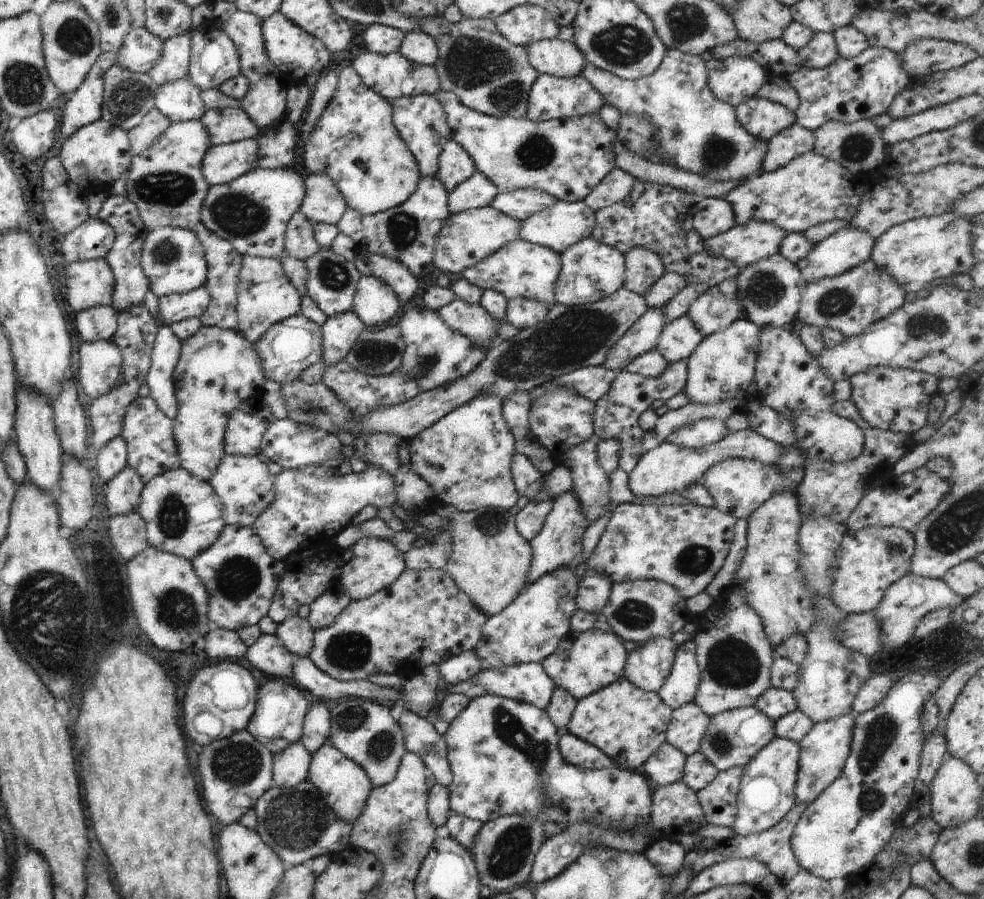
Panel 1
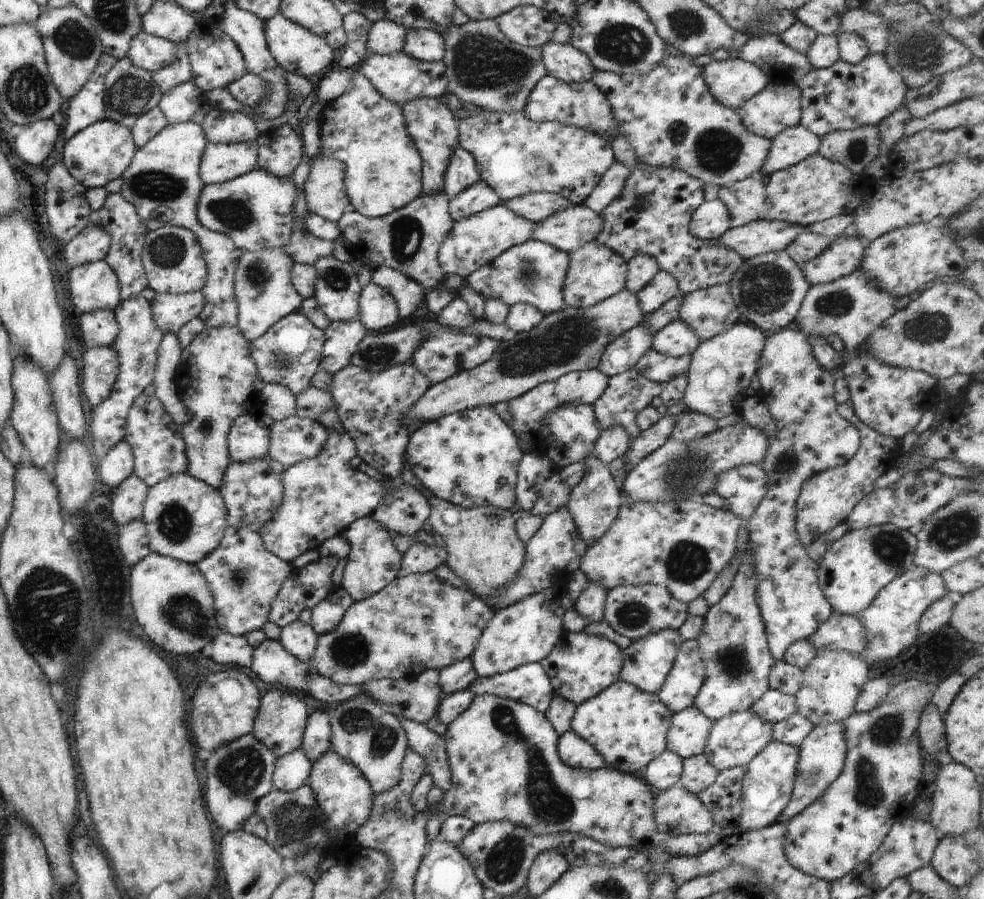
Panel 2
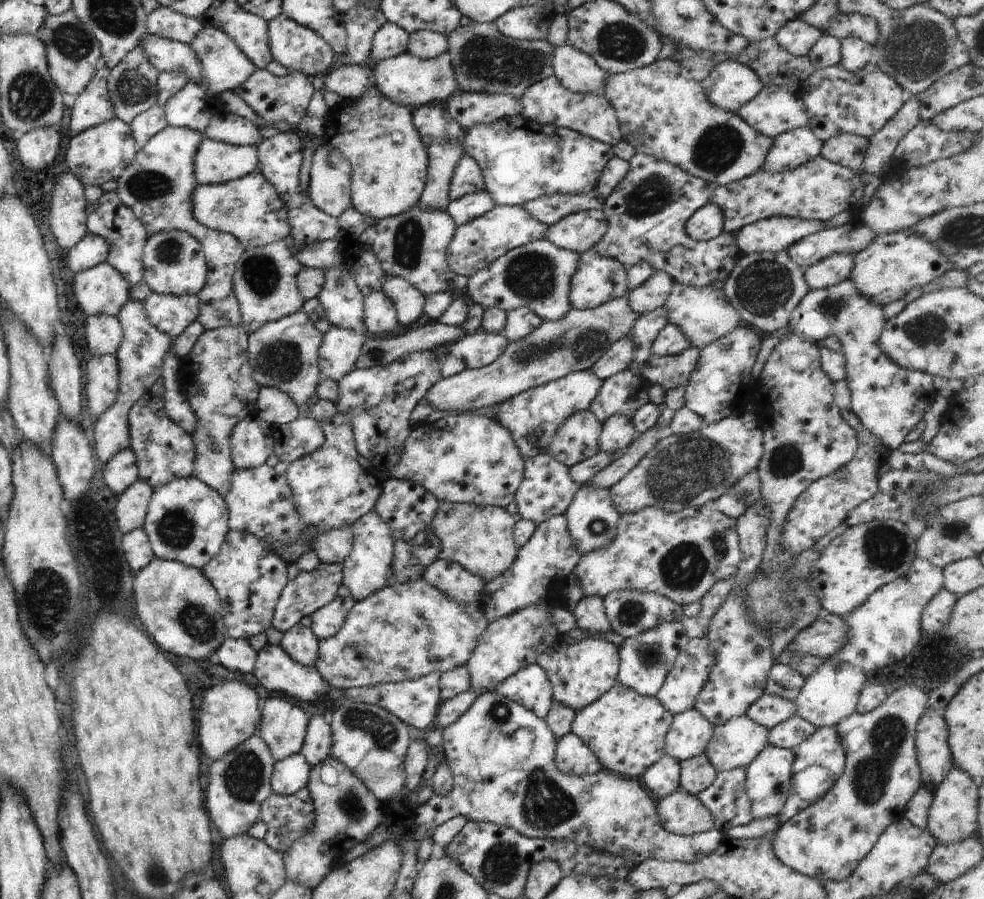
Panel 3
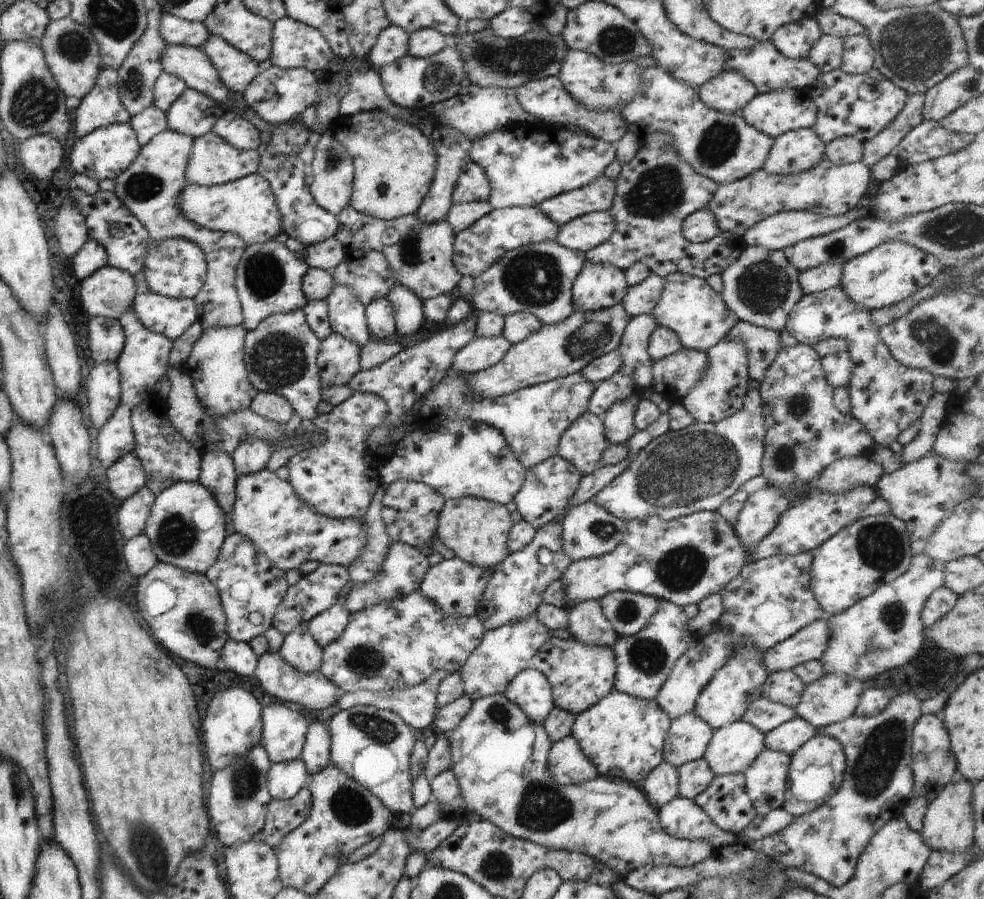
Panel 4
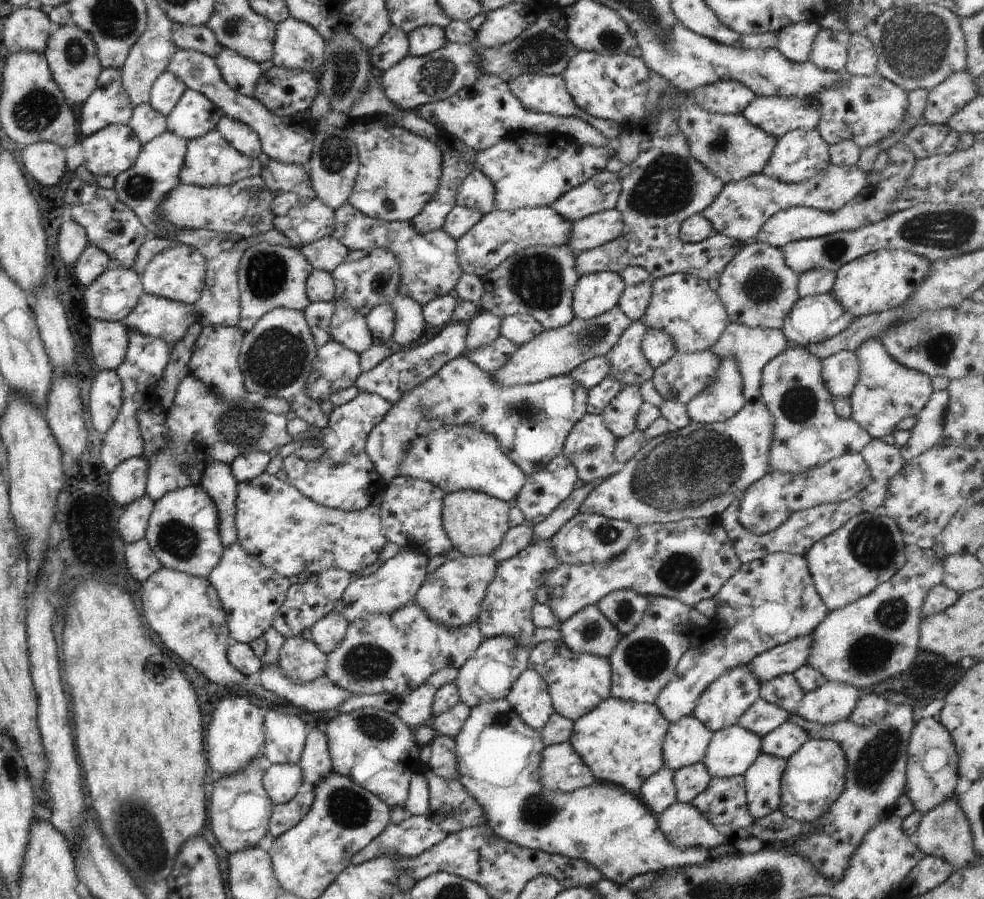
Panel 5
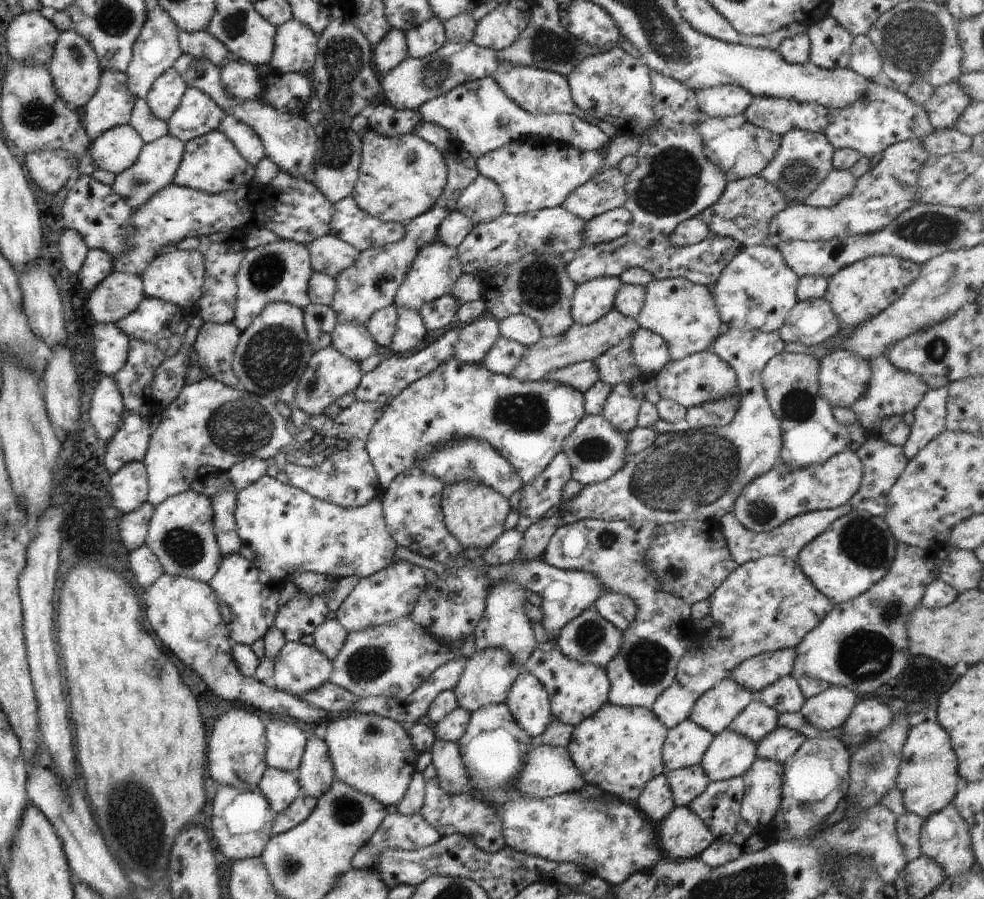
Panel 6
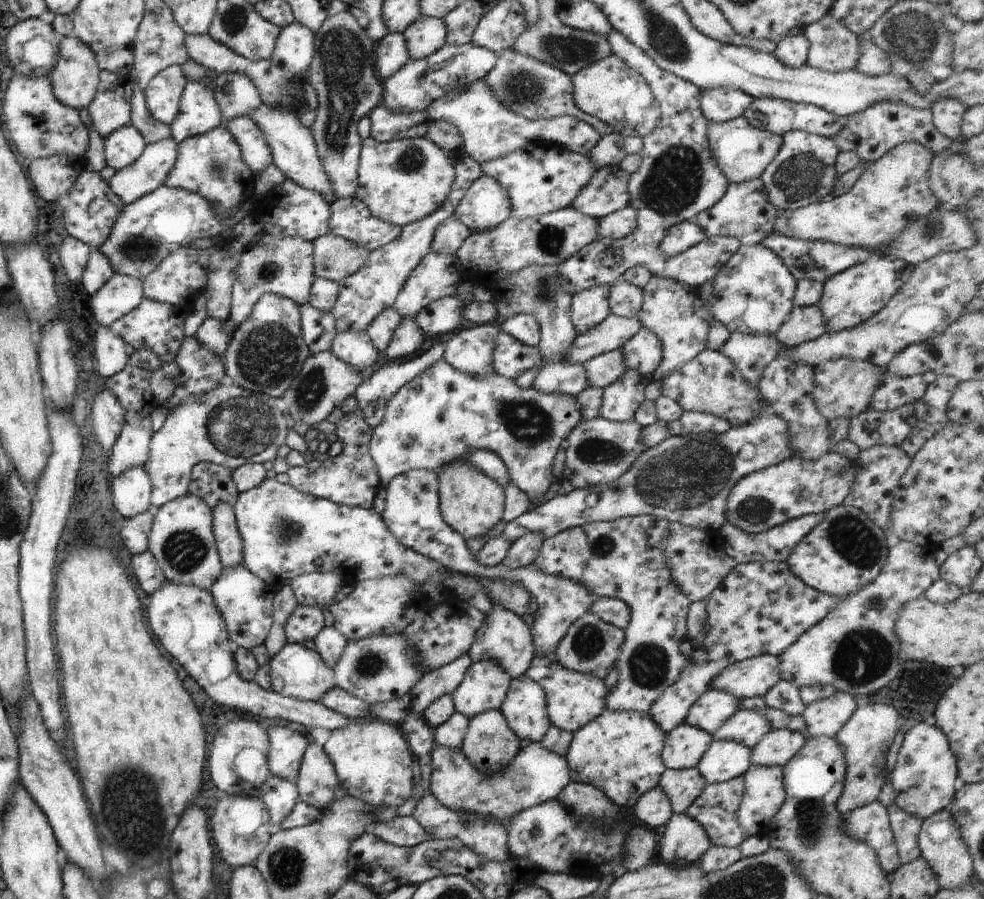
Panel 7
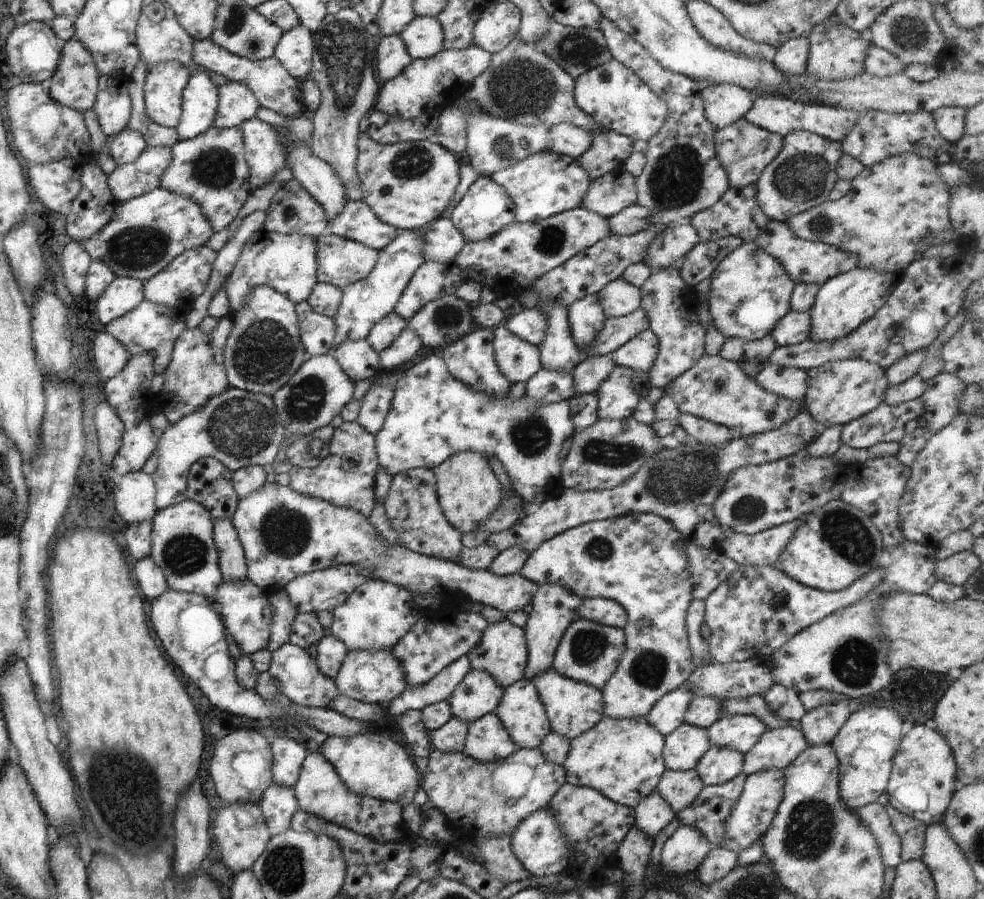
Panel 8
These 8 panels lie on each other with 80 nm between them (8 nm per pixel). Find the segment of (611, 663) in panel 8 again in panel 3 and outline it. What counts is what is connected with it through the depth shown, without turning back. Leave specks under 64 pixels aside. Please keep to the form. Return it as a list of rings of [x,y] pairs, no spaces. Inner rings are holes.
[[[590,596],[590,597],[581,597],[577,602],[575,607],[572,610],[572,615],[576,624],[576,627],[579,630],[585,632],[585,636],[597,638],[599,634],[605,634],[605,632],[610,631],[610,624],[607,620],[607,617],[604,613],[602,597]]]

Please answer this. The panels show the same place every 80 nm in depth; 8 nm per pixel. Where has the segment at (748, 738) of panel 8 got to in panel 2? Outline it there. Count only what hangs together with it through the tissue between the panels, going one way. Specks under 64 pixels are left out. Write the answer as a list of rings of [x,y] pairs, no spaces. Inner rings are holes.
[[[767,689],[757,700],[753,701],[748,710],[753,711],[755,716],[772,726],[796,712],[795,697]]]

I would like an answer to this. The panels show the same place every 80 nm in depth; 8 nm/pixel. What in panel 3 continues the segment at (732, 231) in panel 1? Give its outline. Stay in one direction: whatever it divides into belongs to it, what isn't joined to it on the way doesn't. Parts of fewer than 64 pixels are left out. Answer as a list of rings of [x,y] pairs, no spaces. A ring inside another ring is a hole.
[[[772,216],[745,225],[731,234],[743,254],[759,251],[776,253],[823,229],[824,222],[799,217]]]

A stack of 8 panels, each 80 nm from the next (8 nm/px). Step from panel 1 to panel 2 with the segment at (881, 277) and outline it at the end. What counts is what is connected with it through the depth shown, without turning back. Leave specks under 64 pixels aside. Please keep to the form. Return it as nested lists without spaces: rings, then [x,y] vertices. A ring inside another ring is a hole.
[[[859,269],[847,276],[834,280],[832,283],[809,287],[798,311],[795,313],[792,323],[807,337],[825,338],[829,335],[837,335],[842,342],[842,354],[838,375],[847,383],[851,408],[855,416],[871,430],[901,442],[901,438],[911,432],[919,422],[923,414],[933,411],[937,399],[941,394],[937,387],[937,381],[926,372],[911,369],[895,368],[881,362],[870,352],[866,346],[870,340],[871,331],[874,331],[886,318],[889,318],[894,310],[894,302],[897,297],[890,297],[887,293],[877,290]]]

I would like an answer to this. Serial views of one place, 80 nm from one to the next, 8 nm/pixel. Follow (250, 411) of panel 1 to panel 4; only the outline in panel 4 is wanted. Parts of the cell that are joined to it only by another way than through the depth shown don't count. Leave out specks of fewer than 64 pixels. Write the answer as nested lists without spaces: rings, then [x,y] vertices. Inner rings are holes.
[[[250,439],[238,443],[236,449],[230,454],[237,476],[255,474],[265,469],[272,451],[273,445],[267,441]]]

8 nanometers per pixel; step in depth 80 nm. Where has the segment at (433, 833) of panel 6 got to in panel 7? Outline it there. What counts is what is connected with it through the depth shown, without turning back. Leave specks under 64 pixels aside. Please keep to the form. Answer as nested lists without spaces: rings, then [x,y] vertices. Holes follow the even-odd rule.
[[[397,815],[385,823],[375,823],[369,832],[379,840],[398,847],[412,847],[432,837],[412,816]]]

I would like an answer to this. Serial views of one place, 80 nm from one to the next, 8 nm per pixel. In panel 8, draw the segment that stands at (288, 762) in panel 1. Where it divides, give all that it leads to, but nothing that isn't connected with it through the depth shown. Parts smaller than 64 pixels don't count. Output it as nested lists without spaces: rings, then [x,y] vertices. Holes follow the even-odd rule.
[[[273,782],[263,791],[257,807],[262,812],[270,838],[285,832],[289,828],[290,818],[298,810],[293,789]]]

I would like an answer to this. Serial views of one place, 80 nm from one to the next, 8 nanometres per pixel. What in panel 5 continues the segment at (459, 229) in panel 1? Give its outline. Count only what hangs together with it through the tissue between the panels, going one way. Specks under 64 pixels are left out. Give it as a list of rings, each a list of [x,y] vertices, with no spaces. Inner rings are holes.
[[[525,207],[512,211],[493,211],[481,218],[456,240],[457,264],[461,272],[480,277],[492,271],[509,255],[525,247],[567,246],[571,222],[562,219],[551,207]]]

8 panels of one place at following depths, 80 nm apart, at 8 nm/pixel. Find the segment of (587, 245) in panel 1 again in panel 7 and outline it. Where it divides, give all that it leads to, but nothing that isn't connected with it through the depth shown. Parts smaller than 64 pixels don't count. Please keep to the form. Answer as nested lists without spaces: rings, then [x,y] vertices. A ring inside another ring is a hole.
[[[610,285],[596,286],[571,296],[569,318],[577,335],[586,333],[610,315],[609,287]]]

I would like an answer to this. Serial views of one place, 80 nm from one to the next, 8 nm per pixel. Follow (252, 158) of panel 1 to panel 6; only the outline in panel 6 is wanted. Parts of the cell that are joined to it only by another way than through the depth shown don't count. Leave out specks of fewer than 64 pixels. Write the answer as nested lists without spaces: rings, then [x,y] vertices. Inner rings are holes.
[[[213,129],[184,142],[183,156],[170,184],[214,195],[251,183],[253,172],[255,167],[237,152],[231,141],[219,129]]]

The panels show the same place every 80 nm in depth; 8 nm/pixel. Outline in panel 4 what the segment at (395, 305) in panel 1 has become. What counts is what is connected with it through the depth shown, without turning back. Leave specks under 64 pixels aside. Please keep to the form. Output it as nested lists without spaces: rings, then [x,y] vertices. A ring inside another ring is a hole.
[[[386,298],[372,300],[364,306],[364,315],[367,330],[371,336],[391,338],[393,334],[396,334],[393,309]]]

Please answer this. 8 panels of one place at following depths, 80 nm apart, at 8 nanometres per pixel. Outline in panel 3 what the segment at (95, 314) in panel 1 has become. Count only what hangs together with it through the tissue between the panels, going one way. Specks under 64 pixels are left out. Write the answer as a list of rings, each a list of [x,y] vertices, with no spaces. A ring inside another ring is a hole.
[[[87,315],[84,320],[84,336],[91,356],[114,356],[122,339],[122,328],[116,316]]]

